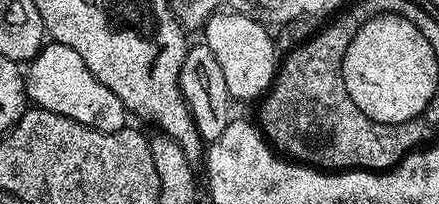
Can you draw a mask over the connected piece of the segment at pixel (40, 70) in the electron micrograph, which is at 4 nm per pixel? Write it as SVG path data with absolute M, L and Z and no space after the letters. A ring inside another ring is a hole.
M54 41L48 42L26 68L25 90L32 104L98 131L120 131L129 119L129 112L117 93L105 89L105 85L89 73L89 65L81 61L78 53Z

